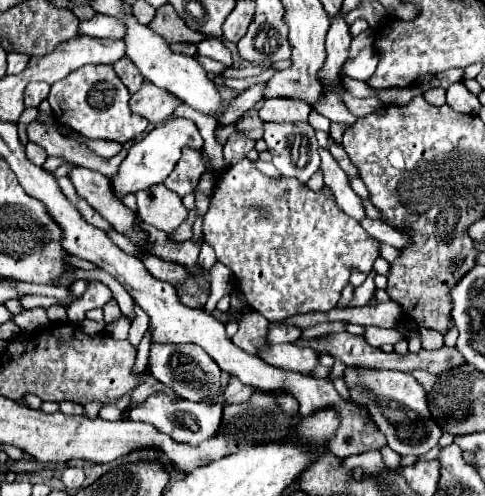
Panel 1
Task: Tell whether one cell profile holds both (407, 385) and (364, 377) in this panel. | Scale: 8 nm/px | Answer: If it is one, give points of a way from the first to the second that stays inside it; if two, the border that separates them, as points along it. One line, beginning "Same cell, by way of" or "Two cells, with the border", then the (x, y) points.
Same cell, by way of (395, 392)

